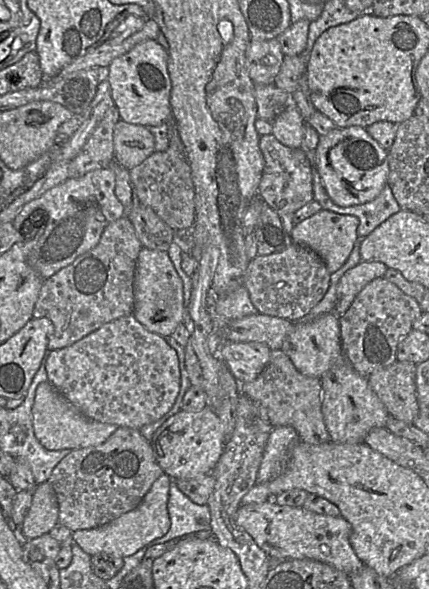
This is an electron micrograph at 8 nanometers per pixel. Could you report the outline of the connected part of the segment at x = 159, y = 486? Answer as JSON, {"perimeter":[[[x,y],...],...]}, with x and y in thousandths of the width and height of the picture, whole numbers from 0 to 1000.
{"perimeter":[[[380,805],[357,820],[331,852],[312,866],[287,873],[247,891],[172,902],[166,908],[166,920],[182,925],[210,944],[242,939],[291,947],[315,941],[394,902],[399,885],[389,856],[401,817],[394,808]]]}

